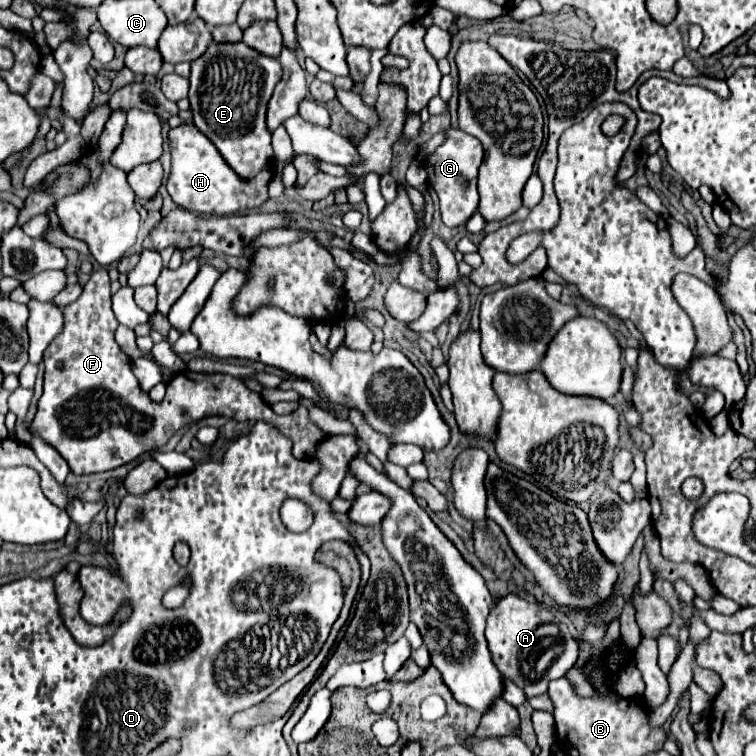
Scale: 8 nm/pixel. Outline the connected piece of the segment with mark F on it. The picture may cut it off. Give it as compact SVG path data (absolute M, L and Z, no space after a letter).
M100 269L90 275L82 295L64 307L64 331L44 351L44 367L46 367L44 395L38 401L38 411L30 429L34 435L40 435L60 451L60 455L68 461L70 469L76 475L100 473L126 465L146 451L160 449L168 441L168 435L172 437L178 431L178 427L184 427L208 415L226 415L236 421L272 421L286 437L292 439L292 454L302 456L302 460L314 454L320 441L324 441L324 437L330 437L310 419L310 411L306 405L300 405L296 411L288 415L276 415L272 407L264 403L256 391L250 391L238 377L230 377L224 373L192 373L192 371L178 373L168 383L166 397L160 403L154 403L148 397L148 393L140 389L130 367L130 357L122 353L122 349L114 341L116 327L118 323L110 307L110 277L106 269Z

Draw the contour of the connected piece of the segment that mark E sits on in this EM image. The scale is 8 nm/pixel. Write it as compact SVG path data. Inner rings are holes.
M212 41L202 57L192 63L190 75L190 107L194 125L216 145L224 161L244 181L250 181L274 161L270 133L266 127L266 107L276 87L276 77L270 65L280 65L278 59L264 57L248 45L222 45Z

